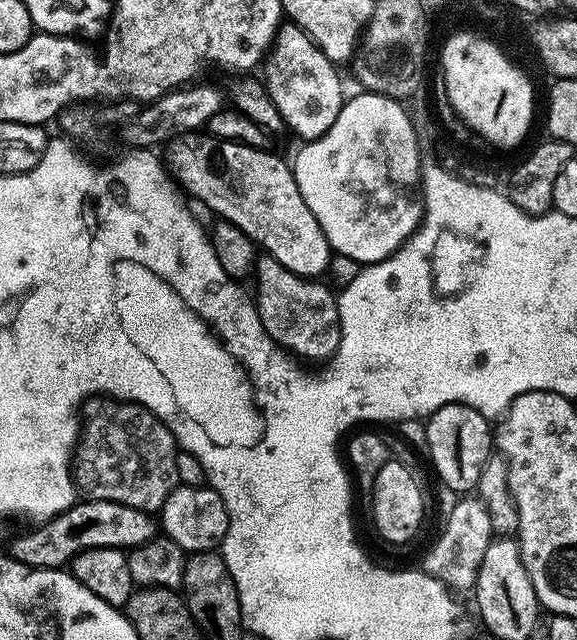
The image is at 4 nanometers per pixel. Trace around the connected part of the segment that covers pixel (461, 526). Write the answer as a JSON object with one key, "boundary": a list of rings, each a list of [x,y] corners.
{"boundary":[[[462,497],[458,504],[450,511],[446,519],[446,528],[442,536],[430,547],[426,555],[424,570],[427,575],[434,575],[441,583],[467,583],[473,585],[478,582],[480,561],[484,561],[484,549],[488,549],[491,539],[496,532],[490,520],[490,509],[478,497]]]}

